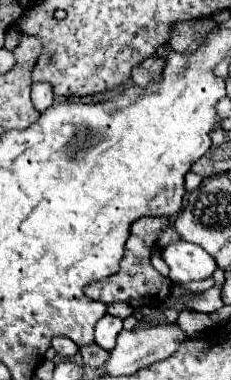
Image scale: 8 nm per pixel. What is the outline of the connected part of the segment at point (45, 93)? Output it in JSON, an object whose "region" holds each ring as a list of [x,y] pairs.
{"region":[[[48,81],[32,83],[32,103],[36,109],[40,109],[40,113],[48,109],[52,101],[54,101],[54,91],[52,91],[52,85],[48,85]]]}

